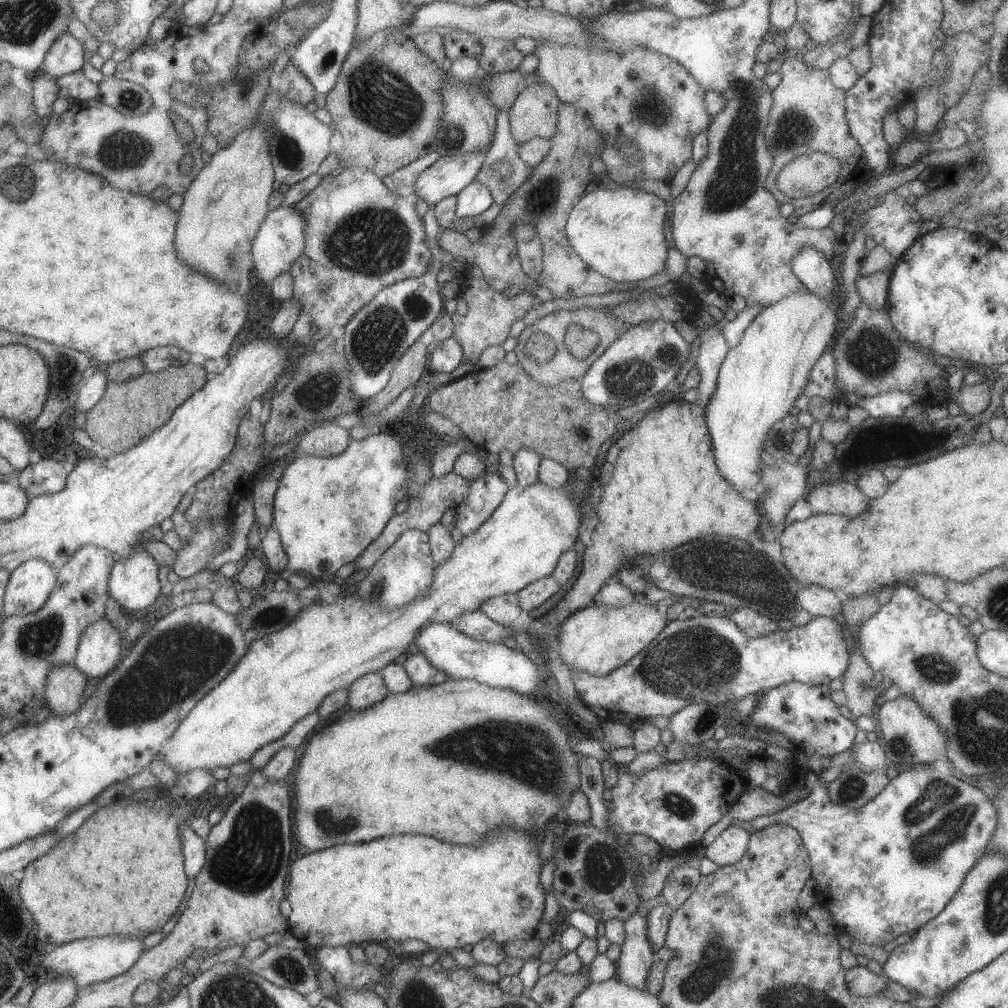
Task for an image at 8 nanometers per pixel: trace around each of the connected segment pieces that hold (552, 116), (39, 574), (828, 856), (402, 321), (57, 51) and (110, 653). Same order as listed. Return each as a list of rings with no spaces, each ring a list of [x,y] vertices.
[[[545,81],[527,86],[508,108],[511,138],[517,144],[532,138],[550,141],[555,136],[560,103],[551,85]]]
[[[30,558],[10,572],[2,598],[6,617],[25,616],[35,612],[56,588],[56,572],[43,560]]]
[[[905,766],[903,772],[899,768],[897,775],[893,779],[888,780],[885,788],[878,792],[877,796],[874,796],[859,809],[848,809],[846,806],[833,804],[829,800],[826,784],[819,782],[817,775],[814,775],[811,771],[803,774],[804,786],[809,790],[809,795],[787,806],[787,808],[779,810],[777,812],[777,822],[785,823],[799,832],[808,852],[810,876],[817,882],[814,894],[819,904],[830,912],[830,918],[833,919],[836,931],[843,928],[843,932],[847,932],[857,942],[873,946],[883,946],[887,942],[891,942],[896,936],[899,936],[899,934],[906,932],[914,933],[928,920],[937,916],[948,900],[951,900],[951,896],[961,886],[966,872],[973,868],[973,865],[984,854],[985,850],[989,850],[989,838],[993,834],[993,828],[997,826],[997,812],[995,812],[993,804],[989,802],[989,798],[981,790],[977,790],[977,788],[973,788],[967,782],[961,782],[957,778],[959,778],[957,774],[953,778],[951,774],[937,772],[932,766]]]
[[[430,206],[421,221],[425,231],[425,244],[430,248],[431,256],[434,258],[434,267],[429,268],[419,277],[403,279],[385,287],[371,298],[371,302],[359,308],[343,327],[343,354],[347,358],[345,362],[349,366],[349,376],[351,376],[349,388],[353,396],[361,398],[361,401],[385,388],[399,358],[421,336],[421,333],[433,324],[433,320],[444,308],[443,299],[435,281],[436,273],[441,271],[442,262],[450,262],[455,272],[454,277],[458,280],[467,268],[465,260],[455,258],[453,254],[437,246],[439,230],[432,211]]]
[[[65,30],[61,32],[61,36],[53,40],[53,44],[50,44],[45,52],[40,70],[56,79],[79,70],[86,60],[87,57],[81,43],[75,40],[68,30]]]
[[[101,618],[81,633],[73,665],[86,678],[105,678],[119,664],[124,648],[119,632]]]

